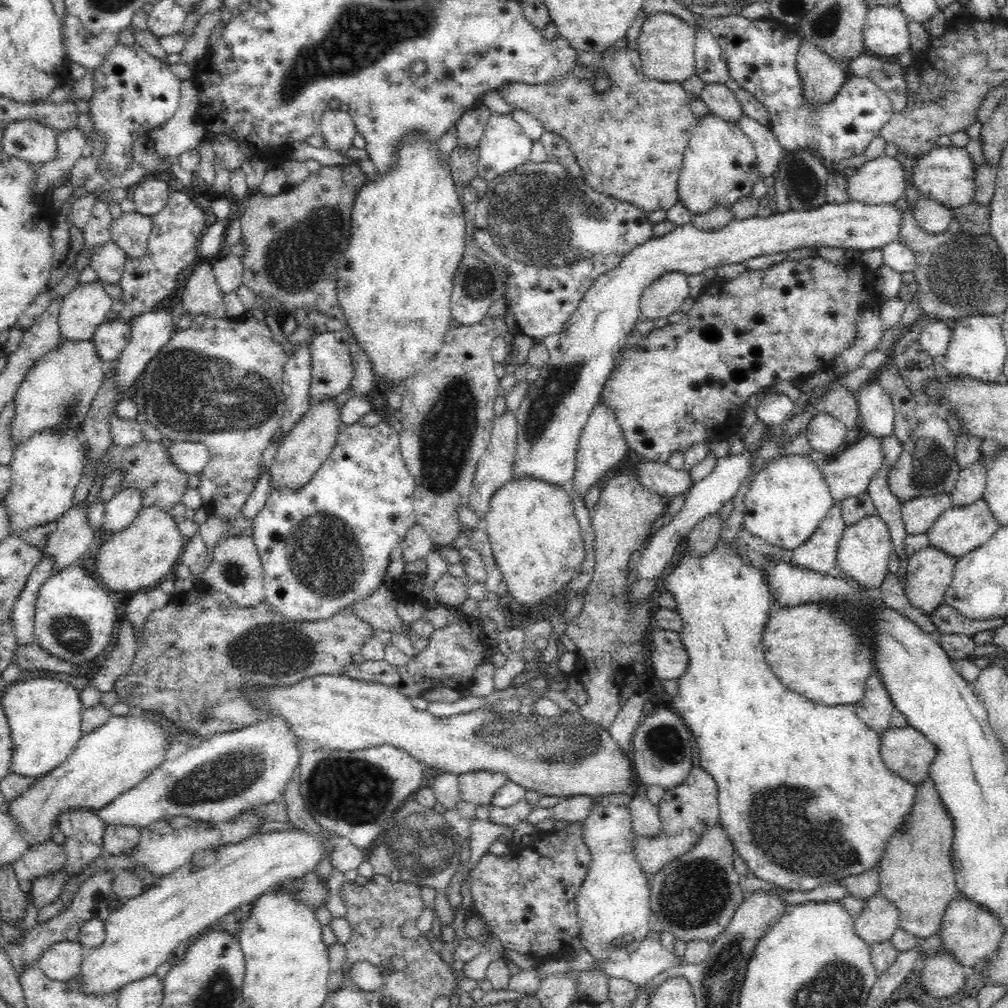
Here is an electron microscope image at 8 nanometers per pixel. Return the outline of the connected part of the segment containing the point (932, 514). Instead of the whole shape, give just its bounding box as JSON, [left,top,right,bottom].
[901,494,952,535]

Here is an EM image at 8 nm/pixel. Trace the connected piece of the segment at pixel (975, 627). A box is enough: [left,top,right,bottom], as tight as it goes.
[928,603,1004,636]

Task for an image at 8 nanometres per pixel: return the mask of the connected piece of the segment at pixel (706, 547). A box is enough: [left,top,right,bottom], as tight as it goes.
[688,511,726,555]

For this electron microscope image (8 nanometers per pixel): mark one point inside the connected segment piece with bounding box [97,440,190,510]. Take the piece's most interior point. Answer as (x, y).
(148, 466)

